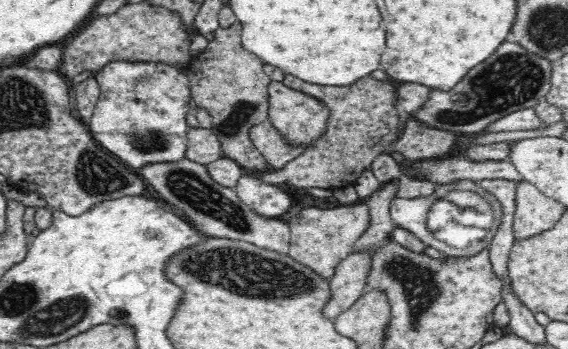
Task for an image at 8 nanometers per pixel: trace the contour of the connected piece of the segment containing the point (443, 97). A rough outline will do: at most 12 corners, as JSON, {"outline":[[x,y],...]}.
{"outline":[[502,41],[450,90],[430,89],[410,116],[484,133],[533,109],[550,59]]}

